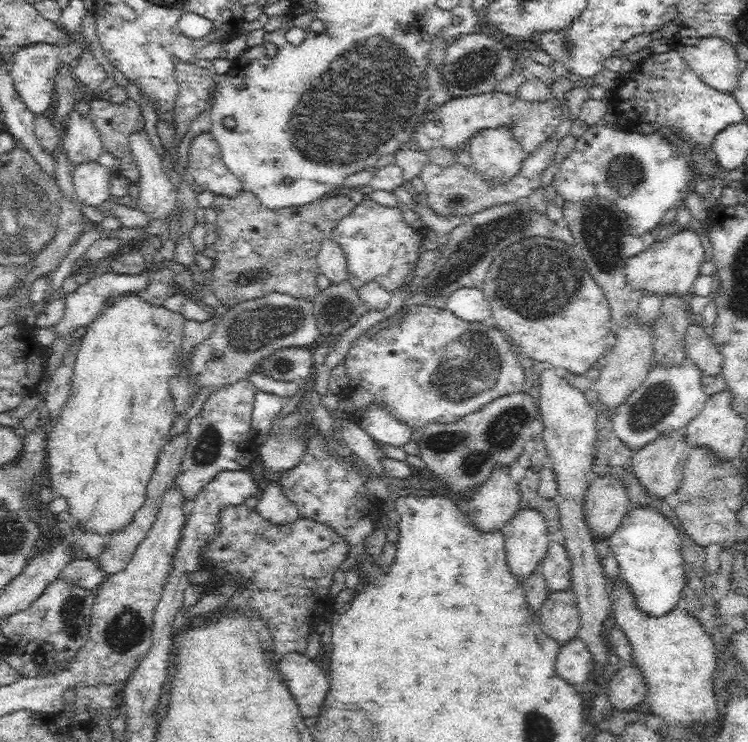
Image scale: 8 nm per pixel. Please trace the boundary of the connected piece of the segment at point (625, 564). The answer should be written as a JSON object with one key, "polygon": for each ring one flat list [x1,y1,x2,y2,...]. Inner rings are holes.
{"polygon":[[650,504,630,507,609,536,622,576,637,595,640,607,654,615,666,614,681,598,684,588,682,539,677,526]]}

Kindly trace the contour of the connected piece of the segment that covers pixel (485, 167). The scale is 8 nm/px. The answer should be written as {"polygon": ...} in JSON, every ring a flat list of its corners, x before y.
{"polygon":[[504,126,480,128,466,141,472,166,493,179,512,178,526,155]]}

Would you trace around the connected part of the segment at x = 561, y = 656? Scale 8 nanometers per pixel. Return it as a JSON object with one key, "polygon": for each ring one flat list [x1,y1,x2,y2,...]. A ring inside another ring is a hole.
{"polygon":[[574,635,559,644,555,669,560,677,574,684,585,683,592,668,592,659,583,640]]}

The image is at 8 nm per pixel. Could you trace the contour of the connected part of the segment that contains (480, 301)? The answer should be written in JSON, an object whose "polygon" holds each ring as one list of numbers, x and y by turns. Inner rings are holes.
{"polygon":[[459,286,446,297,445,308,464,320,491,321,493,316,481,287]]}

